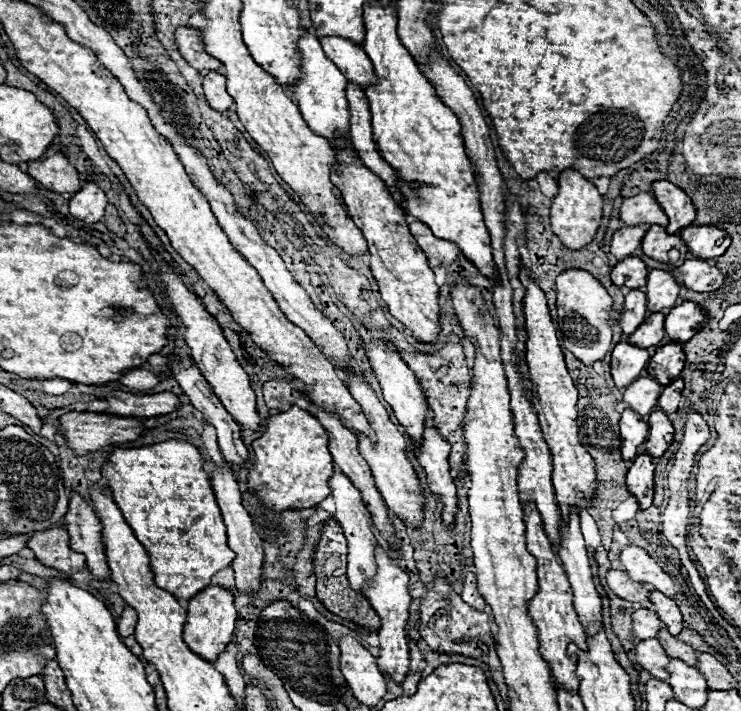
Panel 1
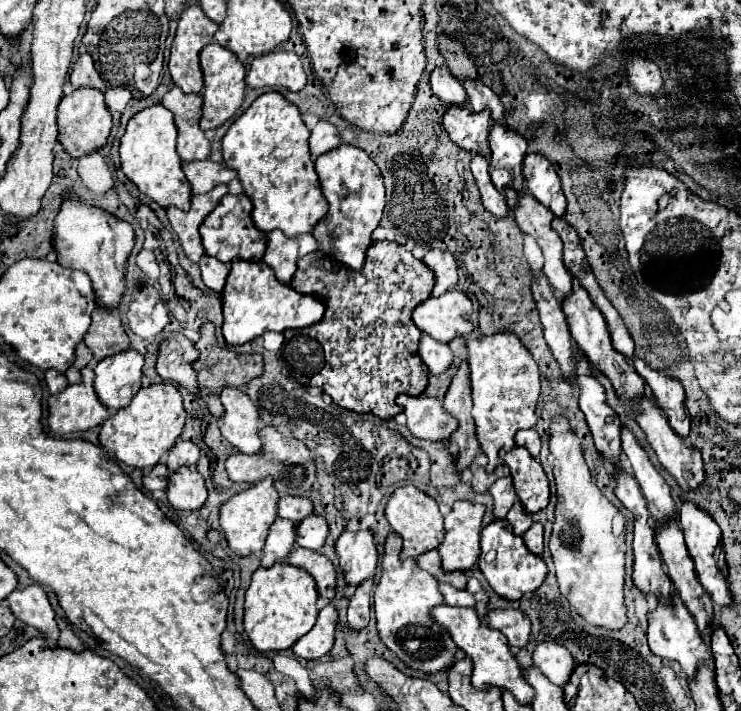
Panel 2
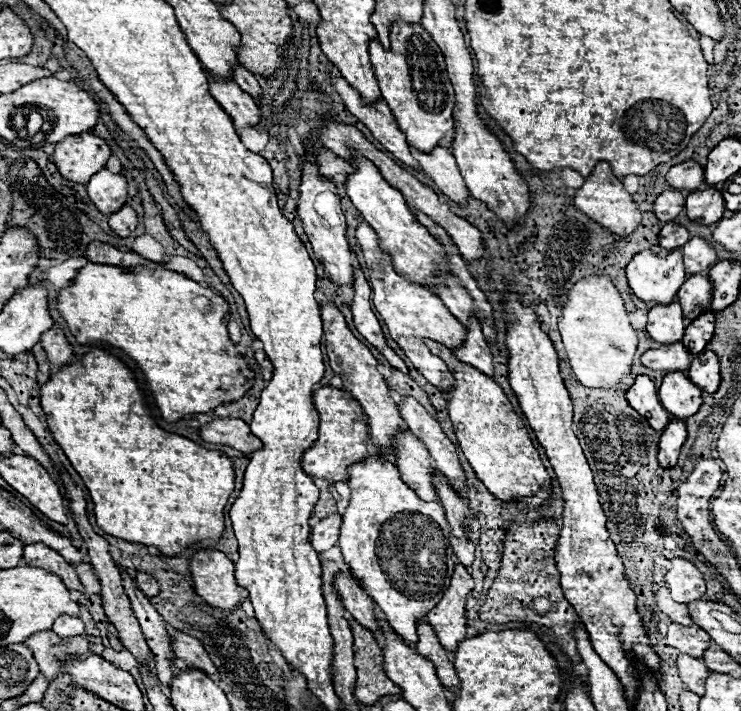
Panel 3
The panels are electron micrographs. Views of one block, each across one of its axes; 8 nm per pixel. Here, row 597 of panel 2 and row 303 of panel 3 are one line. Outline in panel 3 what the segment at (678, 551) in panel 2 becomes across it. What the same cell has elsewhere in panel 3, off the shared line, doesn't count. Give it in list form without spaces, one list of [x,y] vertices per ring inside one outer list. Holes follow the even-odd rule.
[[[692,274],[682,288],[678,290],[678,302],[682,304],[684,310],[684,318],[694,320],[700,314],[710,310],[710,298],[712,298],[712,282],[708,280],[708,276],[702,274]]]

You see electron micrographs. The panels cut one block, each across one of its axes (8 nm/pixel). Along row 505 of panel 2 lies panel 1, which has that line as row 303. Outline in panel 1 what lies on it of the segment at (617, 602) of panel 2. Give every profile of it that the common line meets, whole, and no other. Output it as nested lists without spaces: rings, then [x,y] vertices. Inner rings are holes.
[[[570,268],[560,272],[556,278],[556,310],[558,310],[558,332],[562,338],[562,346],[570,350],[582,364],[590,366],[592,362],[604,360],[612,342],[612,326],[610,318],[612,298],[606,288],[586,270]]]

